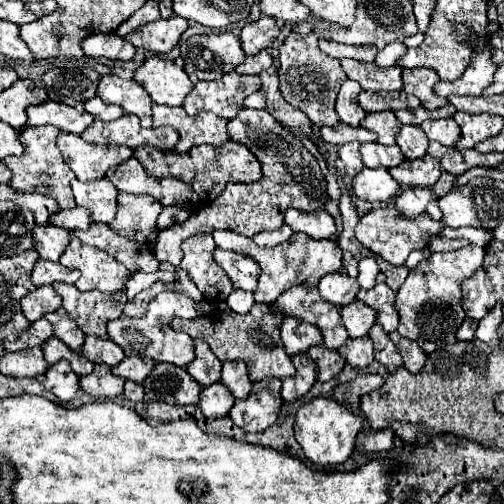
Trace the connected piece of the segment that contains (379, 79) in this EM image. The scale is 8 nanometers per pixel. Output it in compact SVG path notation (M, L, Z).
M342 59L342 69L348 79L358 81L366 91L398 91L402 89L400 67L378 67L376 63L364 63L354 59Z

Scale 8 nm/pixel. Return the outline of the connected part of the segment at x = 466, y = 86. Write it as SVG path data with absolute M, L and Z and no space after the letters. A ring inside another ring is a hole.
M488 23L488 35L486 35L486 43L484 47L474 53L474 57L470 59L470 65L466 67L466 71L454 79L454 81L440 81L436 85L436 93L442 97L450 97L450 95L482 95L482 91L492 83L496 65L490 61L490 49L488 49L488 39L492 37L492 33L498 31L498 23Z

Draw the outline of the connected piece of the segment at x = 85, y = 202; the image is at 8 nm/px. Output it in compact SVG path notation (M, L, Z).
M98 179L98 181L72 181L72 191L74 191L74 199L76 205L80 207L88 207L92 211L92 221L102 221L102 223L110 223L118 211L118 189L106 181L106 179Z

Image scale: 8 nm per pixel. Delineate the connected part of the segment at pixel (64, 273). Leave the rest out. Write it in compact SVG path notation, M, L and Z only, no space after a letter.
M38 259L36 265L34 265L34 271L32 271L32 283L36 287L42 287L42 285L48 285L48 283L56 283L56 281L76 283L76 277L72 277L72 269L66 269L60 263Z

